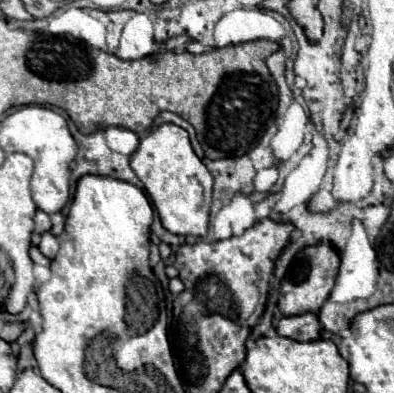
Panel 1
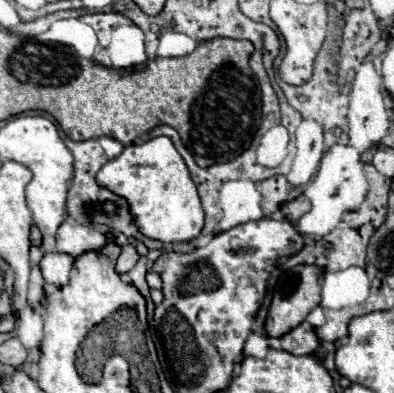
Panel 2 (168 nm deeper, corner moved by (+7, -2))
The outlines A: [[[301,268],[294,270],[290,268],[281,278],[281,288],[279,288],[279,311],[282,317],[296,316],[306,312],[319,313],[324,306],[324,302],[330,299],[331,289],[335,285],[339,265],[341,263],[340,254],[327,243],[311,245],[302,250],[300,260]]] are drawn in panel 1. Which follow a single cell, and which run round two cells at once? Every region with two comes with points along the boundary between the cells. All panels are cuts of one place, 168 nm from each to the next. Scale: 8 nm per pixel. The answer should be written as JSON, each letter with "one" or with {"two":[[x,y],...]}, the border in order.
{"A":"one"}

